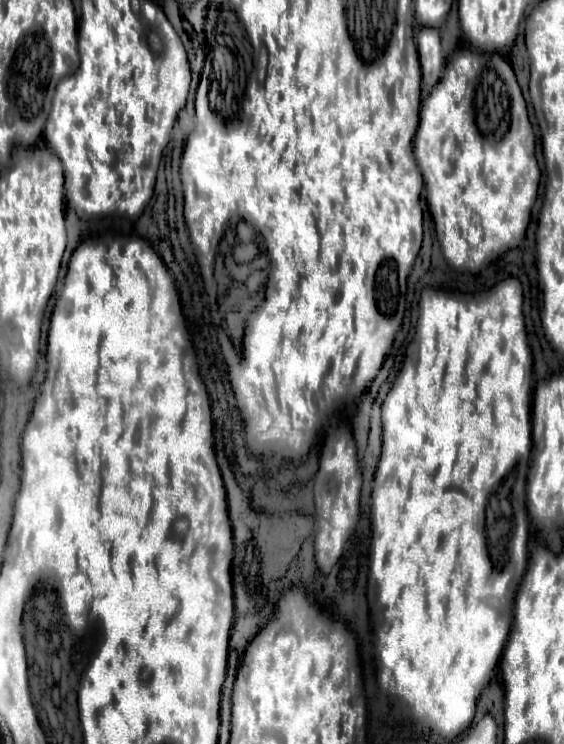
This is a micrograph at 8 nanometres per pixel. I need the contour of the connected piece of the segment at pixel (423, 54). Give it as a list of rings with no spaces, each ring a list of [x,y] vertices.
[[[419,26],[417,28],[417,48],[419,48],[421,70],[423,70],[423,82],[425,82],[425,86],[431,88],[439,82],[441,70],[445,66],[439,30]]]

